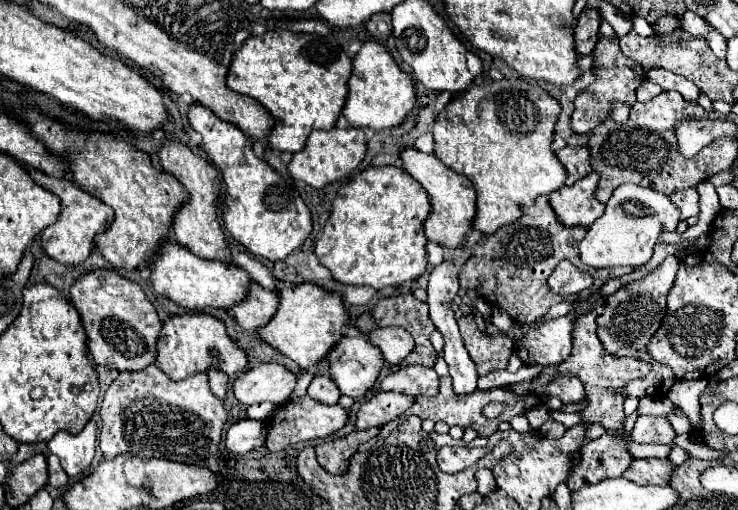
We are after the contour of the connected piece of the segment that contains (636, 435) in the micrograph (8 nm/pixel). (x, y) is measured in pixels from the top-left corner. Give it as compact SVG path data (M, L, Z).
M638 416L630 440L640 444L672 444L674 428L666 418Z

